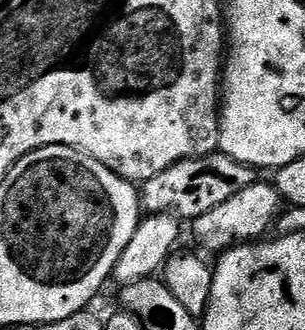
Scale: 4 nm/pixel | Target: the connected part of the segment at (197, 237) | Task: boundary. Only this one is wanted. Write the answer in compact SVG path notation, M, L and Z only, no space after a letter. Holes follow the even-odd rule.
M256 182L252 186L247 186L245 190L240 190L240 194L228 198L228 202L214 207L213 210L208 210L208 214L200 214L200 218L192 222L194 240L203 248L201 249L203 253L227 252L229 248L234 248L238 244L254 242L265 237L275 227L275 221L278 220L283 208L282 195L278 193L273 183ZM268 230L269 232L266 232Z

